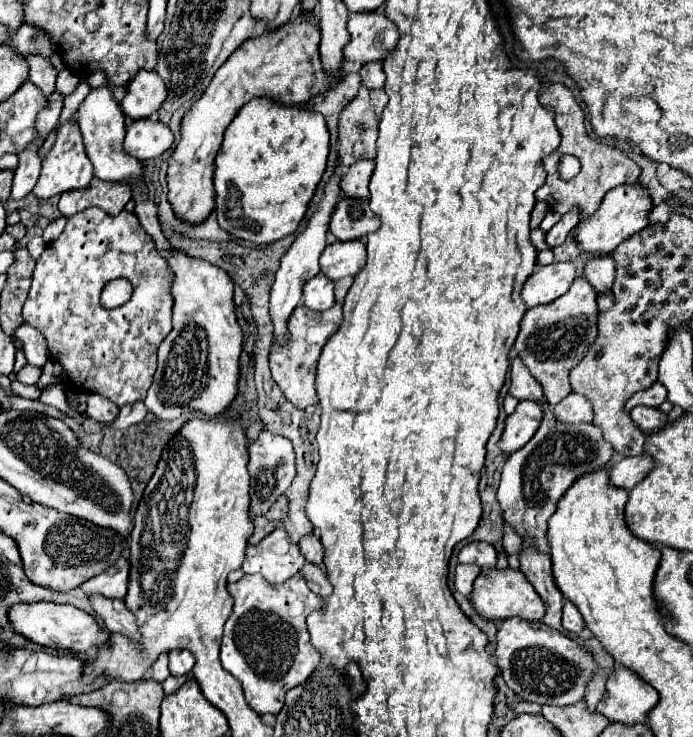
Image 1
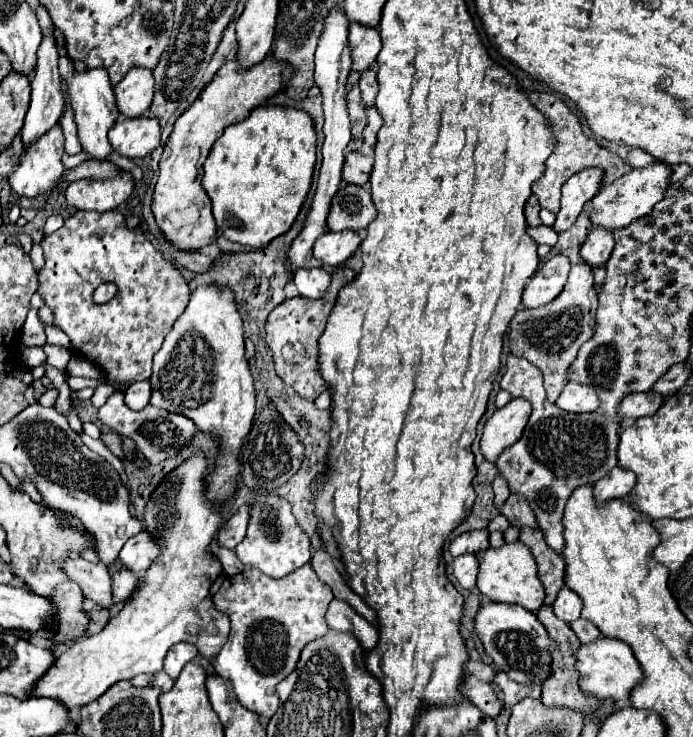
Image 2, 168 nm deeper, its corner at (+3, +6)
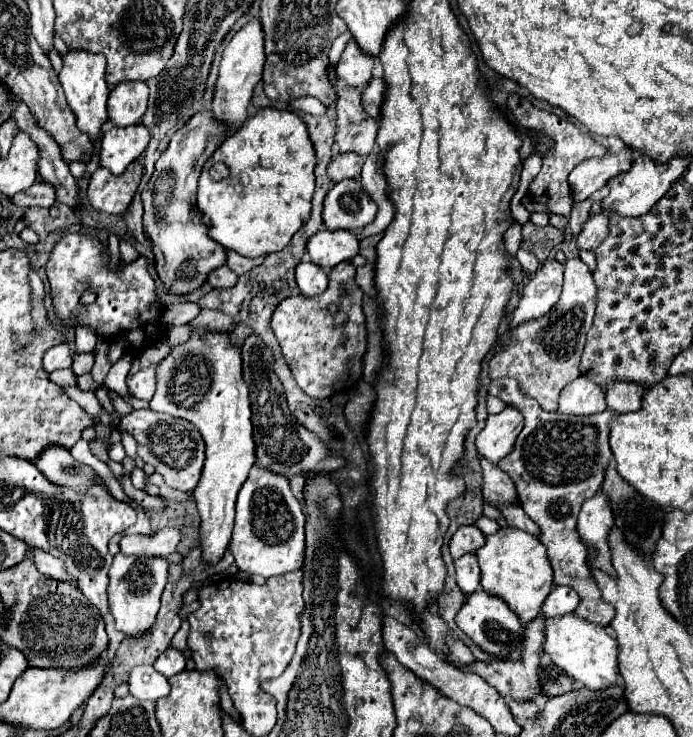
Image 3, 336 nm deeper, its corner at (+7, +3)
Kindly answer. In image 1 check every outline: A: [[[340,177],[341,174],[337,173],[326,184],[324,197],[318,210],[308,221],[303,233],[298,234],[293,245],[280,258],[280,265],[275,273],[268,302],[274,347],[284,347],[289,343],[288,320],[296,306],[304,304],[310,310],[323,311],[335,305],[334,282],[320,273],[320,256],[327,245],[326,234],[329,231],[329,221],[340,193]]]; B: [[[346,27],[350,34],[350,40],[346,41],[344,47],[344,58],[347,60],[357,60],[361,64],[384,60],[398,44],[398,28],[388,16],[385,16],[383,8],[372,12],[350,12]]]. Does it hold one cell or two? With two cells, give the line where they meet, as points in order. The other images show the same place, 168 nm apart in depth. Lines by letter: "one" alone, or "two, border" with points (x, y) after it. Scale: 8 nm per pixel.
A: two, border (319, 273), (316, 273), (302, 286), (301, 301), (303, 303)
B: one

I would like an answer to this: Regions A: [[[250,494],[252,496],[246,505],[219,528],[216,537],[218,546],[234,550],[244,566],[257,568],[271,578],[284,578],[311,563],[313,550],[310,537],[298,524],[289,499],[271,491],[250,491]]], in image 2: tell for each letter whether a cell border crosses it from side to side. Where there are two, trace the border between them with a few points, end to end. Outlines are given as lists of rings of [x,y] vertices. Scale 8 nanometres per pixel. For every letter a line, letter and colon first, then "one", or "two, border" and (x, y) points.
A: two, border (246, 504), (248, 518), (245, 536), (234, 549)

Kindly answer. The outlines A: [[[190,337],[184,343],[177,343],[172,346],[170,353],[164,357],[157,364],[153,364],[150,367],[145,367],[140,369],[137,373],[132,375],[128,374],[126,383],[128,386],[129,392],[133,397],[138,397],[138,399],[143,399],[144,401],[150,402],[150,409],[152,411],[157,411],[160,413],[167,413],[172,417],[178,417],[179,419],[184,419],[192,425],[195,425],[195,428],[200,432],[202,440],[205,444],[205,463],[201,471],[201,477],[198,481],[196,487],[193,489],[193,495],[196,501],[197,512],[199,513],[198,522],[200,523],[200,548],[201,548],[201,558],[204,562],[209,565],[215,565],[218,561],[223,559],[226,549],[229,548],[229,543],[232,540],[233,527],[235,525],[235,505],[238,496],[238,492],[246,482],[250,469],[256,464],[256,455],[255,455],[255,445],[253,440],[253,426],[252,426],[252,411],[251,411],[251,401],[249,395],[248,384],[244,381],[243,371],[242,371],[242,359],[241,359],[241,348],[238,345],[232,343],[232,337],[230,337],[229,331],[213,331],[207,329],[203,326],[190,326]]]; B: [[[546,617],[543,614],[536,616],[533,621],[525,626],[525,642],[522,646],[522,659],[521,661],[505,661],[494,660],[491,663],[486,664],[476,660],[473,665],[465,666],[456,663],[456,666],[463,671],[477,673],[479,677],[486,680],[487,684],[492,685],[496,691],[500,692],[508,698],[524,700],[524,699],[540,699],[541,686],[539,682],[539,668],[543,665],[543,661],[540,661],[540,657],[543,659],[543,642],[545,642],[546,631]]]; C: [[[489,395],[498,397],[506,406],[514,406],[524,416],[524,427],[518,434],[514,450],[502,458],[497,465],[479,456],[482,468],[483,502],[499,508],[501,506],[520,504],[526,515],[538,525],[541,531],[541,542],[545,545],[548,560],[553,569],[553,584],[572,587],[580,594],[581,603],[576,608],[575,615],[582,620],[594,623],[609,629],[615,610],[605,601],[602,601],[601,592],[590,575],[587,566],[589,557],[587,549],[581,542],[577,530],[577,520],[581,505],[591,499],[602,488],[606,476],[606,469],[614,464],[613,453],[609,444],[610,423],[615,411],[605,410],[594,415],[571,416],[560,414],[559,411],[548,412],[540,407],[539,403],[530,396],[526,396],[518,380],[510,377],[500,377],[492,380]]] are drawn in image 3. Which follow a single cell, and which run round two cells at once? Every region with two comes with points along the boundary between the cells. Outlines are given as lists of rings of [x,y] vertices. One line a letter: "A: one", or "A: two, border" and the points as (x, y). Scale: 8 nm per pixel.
A: two, border (157, 364), (156, 384), (150, 401)
B: one
C: two, border (496, 466), (513, 482), (519, 503)

